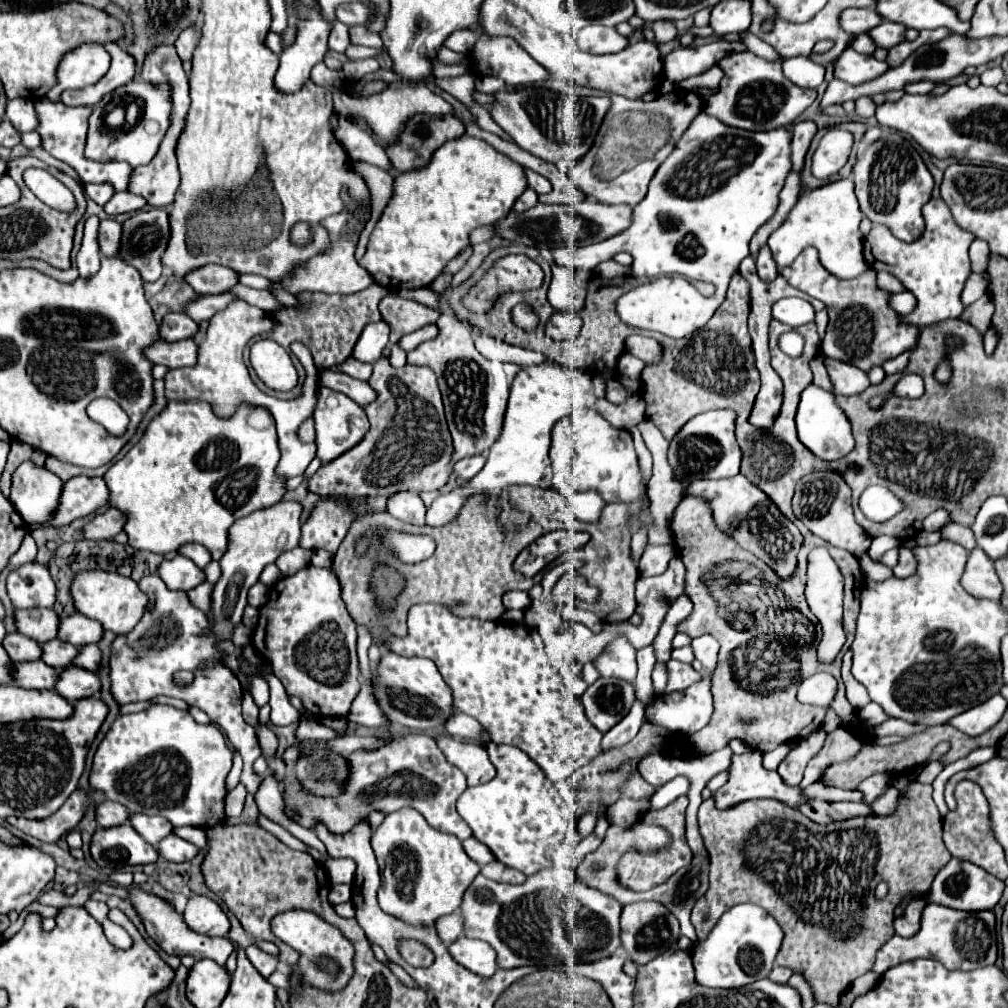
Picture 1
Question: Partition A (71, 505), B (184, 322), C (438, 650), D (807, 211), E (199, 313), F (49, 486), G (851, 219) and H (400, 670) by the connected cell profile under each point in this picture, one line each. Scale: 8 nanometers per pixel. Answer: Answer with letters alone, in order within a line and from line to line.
A
B
C
D G
E
F
H

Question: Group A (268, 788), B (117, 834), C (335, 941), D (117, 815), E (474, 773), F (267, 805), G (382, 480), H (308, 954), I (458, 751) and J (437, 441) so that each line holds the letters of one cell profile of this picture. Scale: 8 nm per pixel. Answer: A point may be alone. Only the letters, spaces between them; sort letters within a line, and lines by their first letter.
A F
B
C H
D
E I
G J

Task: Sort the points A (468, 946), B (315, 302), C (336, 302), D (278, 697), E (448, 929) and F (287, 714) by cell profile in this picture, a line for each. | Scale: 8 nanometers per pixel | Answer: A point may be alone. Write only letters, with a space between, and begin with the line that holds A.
A
B C
D F
E

